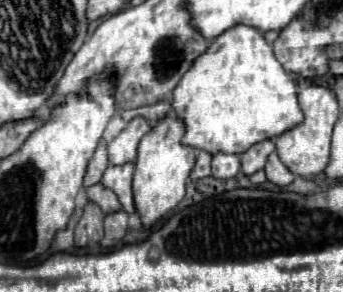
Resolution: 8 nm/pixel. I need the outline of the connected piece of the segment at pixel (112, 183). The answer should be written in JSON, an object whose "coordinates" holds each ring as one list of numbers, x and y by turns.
{"coordinates":[[121,164,121,166,109,166,101,178,101,184,109,190,113,190,123,206,125,212,133,214,135,204,133,204,133,192,131,192,131,180,133,180,133,170,135,164]]}

